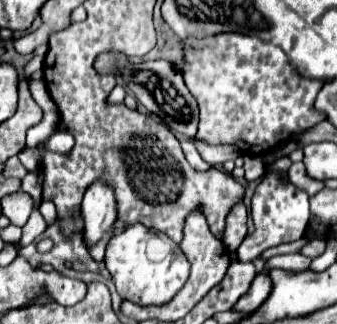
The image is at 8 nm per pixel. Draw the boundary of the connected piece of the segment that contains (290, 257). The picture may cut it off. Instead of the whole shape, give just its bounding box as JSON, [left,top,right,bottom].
[262,253,311,274]

